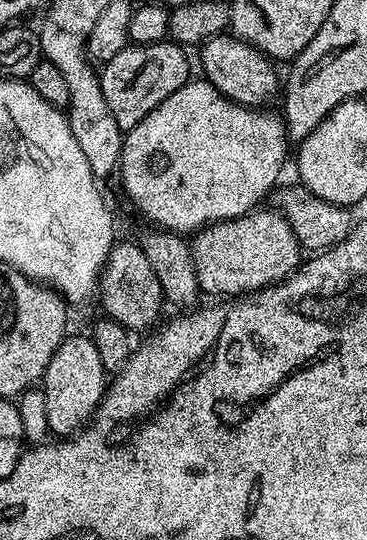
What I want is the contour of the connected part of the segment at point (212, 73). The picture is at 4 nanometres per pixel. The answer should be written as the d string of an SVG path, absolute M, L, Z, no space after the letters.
M232 35L213 37L200 46L201 69L204 80L210 81L224 97L230 97L236 105L250 107L268 106L268 101L279 93L278 66L270 58Z

